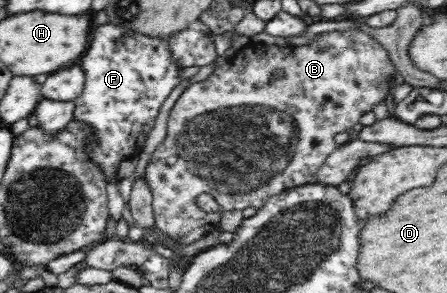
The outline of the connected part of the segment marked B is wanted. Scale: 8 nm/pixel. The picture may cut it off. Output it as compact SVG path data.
M362 28L327 32L321 34L317 41L311 43L311 45L303 47L279 47L279 45L265 47L262 44L250 43L248 46L236 50L233 56L227 59L223 65L216 67L205 79L195 81L185 87L170 110L167 135L162 145L157 146L145 170L145 178L149 182L153 195L152 210L155 227L188 245L199 237L206 235L206 233L219 228L220 214L207 213L195 204L195 198L202 193L211 194L225 211L243 211L247 207L259 209L265 205L269 198L281 194L281 191L314 181L317 170L336 148L333 145L333 135L355 125L364 113L372 111L374 105L383 103L388 86L388 77L393 72L397 71L394 69L394 65L389 62L389 56L383 50L383 46Z

